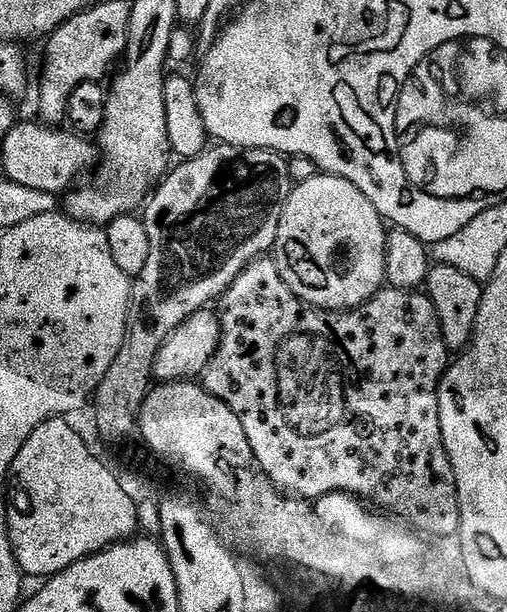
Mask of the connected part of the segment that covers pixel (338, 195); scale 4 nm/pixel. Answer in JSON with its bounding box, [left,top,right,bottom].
[274,172,389,310]

